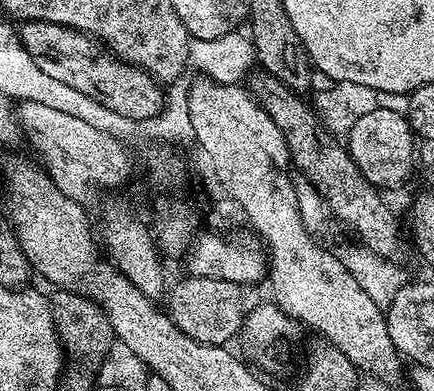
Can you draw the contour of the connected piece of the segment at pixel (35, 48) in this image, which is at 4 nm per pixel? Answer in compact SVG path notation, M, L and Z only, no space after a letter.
M23 21L17 26L16 32L23 49L34 60L36 67L40 67L40 71L44 71L44 75L49 75L50 78L56 79L60 83L68 83L68 87L76 87L76 91L84 91L89 97L101 99L105 105L134 121L143 121L154 117L162 109L164 89L159 82L154 80L152 74L146 73L138 65L129 65L127 61L121 61L89 33L82 33L79 29L47 21Z

